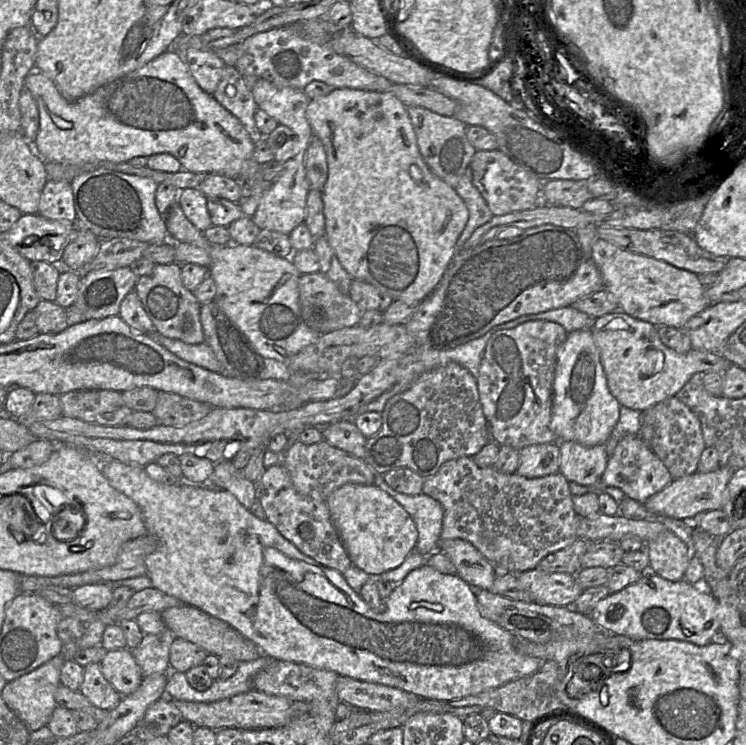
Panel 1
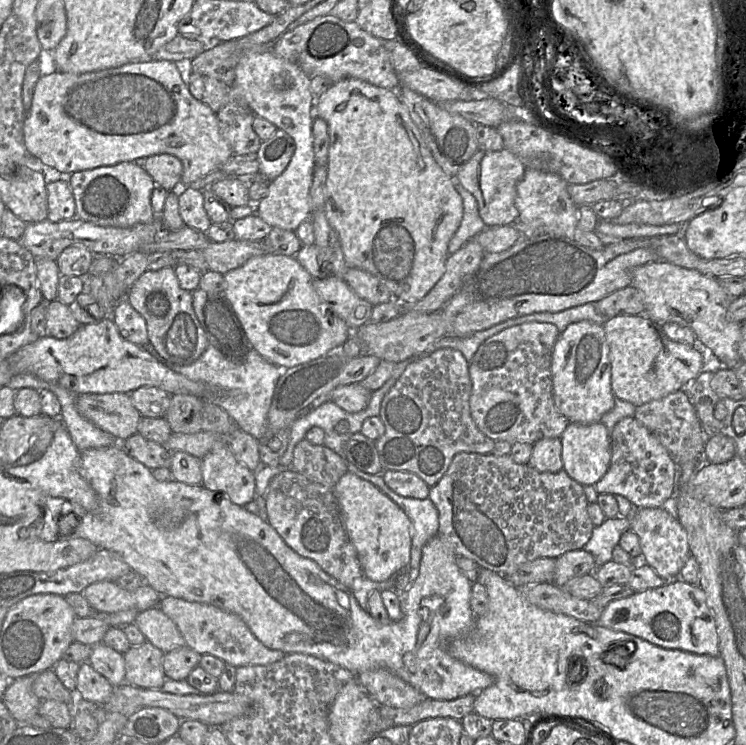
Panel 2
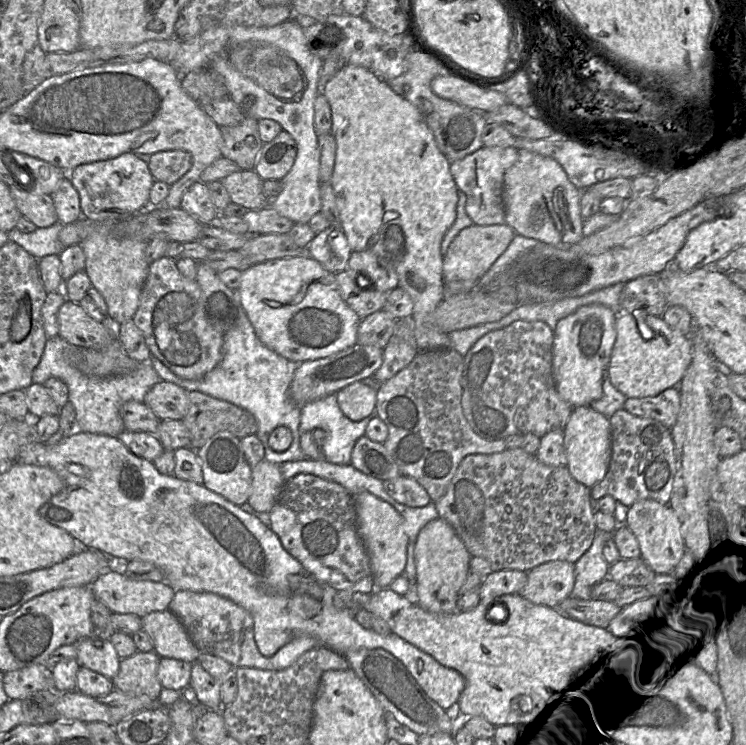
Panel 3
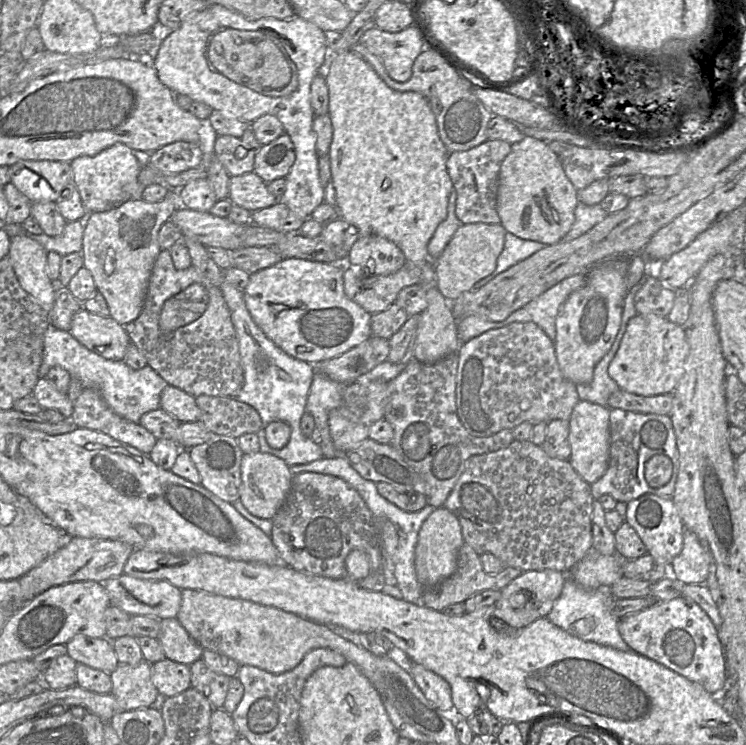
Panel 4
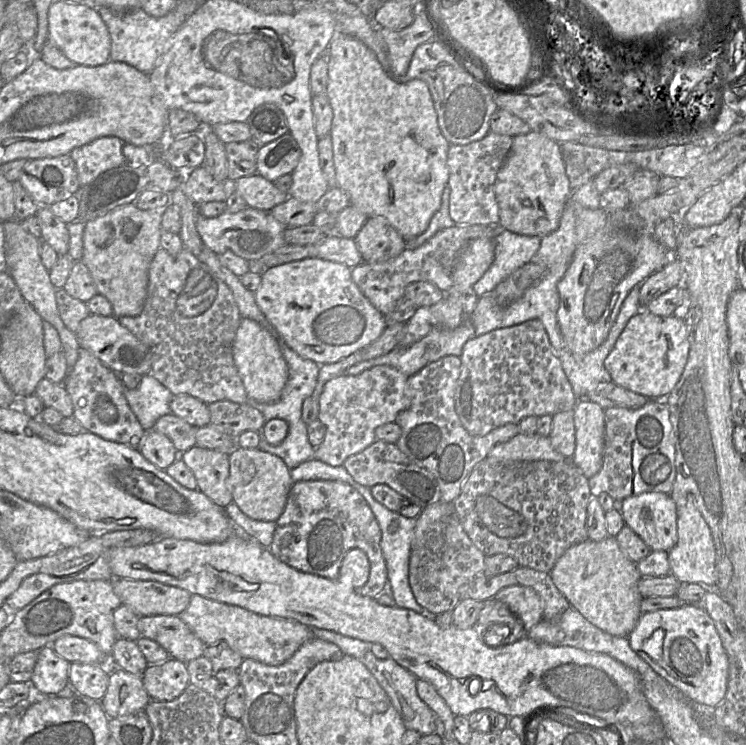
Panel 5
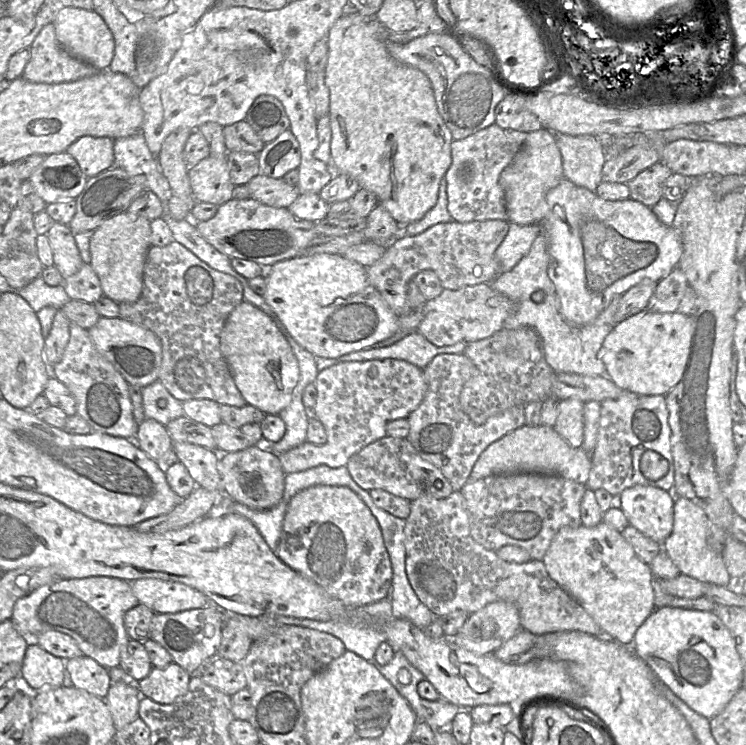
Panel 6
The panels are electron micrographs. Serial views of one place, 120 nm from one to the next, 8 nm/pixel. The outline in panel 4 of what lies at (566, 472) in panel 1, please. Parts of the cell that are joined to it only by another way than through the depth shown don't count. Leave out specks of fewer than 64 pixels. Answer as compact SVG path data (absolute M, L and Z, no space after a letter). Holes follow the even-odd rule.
M579 401L573 408L569 419L569 444L571 455L569 462L577 474L588 484L599 480L606 472L609 463L610 408L587 401Z

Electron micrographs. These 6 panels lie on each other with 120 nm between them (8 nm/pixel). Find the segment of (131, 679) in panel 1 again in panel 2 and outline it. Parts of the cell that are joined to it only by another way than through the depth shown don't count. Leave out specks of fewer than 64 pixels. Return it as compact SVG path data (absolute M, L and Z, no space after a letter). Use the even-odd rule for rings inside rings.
M104 643L92 646L88 663L114 687L126 683L124 654L115 651Z

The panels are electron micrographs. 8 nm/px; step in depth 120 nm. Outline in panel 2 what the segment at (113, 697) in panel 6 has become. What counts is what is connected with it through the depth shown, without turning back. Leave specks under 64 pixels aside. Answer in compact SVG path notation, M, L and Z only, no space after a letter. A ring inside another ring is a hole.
M148 641L140 646L131 646L124 654L126 683L142 689L161 689L166 681L163 670L164 654Z

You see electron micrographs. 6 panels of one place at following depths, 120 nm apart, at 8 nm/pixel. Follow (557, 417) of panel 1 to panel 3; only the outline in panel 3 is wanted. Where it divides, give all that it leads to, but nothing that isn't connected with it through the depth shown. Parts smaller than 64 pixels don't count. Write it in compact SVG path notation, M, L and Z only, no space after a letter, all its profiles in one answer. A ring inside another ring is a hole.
M602 304L579 307L559 320L554 330L553 377L560 397L573 407L589 406L603 394L604 372L616 342L617 314Z

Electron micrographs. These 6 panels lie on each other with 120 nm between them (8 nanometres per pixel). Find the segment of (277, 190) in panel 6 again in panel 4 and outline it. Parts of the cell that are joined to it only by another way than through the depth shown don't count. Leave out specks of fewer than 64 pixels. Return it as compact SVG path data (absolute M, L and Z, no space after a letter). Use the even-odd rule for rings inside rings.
M254 172L230 177L228 199L231 204L251 213L268 208L278 201L278 198L269 192L267 184Z

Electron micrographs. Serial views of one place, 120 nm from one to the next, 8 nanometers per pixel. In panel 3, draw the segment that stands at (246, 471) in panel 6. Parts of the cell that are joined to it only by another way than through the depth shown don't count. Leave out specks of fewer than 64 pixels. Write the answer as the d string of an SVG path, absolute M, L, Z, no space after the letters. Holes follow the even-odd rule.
M263 459L252 467L251 489L247 503L256 512L270 512L284 483L279 465Z

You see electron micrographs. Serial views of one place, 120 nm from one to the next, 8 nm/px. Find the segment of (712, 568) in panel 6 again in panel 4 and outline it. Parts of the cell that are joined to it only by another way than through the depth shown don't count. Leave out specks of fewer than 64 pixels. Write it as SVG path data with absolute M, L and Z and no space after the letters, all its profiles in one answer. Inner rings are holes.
M684 531L683 548L669 565L669 575L684 584L705 584L711 569L711 555L698 537Z

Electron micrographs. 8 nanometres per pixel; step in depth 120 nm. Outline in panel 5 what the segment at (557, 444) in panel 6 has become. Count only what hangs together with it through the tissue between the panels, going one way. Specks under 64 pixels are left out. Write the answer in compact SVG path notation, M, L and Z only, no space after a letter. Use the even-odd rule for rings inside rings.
M517 434L510 440L495 445L488 453L489 459L503 462L551 461L560 462L566 458L556 451L549 437Z

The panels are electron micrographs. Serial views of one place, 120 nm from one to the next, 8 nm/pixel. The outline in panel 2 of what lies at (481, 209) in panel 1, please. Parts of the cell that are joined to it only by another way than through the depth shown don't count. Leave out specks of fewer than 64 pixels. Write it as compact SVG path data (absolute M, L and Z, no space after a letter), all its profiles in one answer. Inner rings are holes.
M454 178L454 187L463 201L463 218L459 228L449 242L449 255L455 253L468 240L486 228L479 215L478 203L475 197L463 187L457 178Z

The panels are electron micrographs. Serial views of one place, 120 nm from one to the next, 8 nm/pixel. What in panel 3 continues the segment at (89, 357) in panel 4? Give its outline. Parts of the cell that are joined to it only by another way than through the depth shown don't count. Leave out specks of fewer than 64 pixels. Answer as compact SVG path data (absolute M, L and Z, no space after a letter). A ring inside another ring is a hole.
M60 336L48 338L42 358L33 371L32 383L44 384L51 377L62 380L68 386L68 401L72 403L76 412L75 430L94 434L103 434L111 437L118 437L118 435L125 430L125 426L120 413L121 406L128 401L143 402L147 392L155 384L160 382L161 378L150 361L140 362L138 364L138 367L133 372L125 375L96 377L84 374L72 364L72 355L78 352L79 349L84 348L72 345Z

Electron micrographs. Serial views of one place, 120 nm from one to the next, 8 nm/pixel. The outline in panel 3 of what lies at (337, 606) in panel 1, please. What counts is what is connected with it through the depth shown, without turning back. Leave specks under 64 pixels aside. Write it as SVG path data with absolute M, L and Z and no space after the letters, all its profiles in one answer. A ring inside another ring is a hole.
M75 430L70 435L63 437L54 445L47 445L36 439L26 443L18 453L15 462L44 466L53 469L63 481L62 490L52 496L39 509L39 514L52 525L60 527L67 531L80 545L81 548L89 548L101 551L110 557L113 561L125 563L132 560L148 561L159 567L165 576L165 582L168 583L175 591L187 590L192 592L210 592L225 597L240 607L248 611L254 621L254 638L260 653L263 656L273 656L280 648L290 642L292 639L309 635L316 638L321 646L343 655L348 651L366 649L384 649L400 660L407 668L410 674L415 678L417 683L425 693L434 700L444 710L448 710L453 704L457 703L460 694L465 687L464 677L454 669L441 665L429 654L423 652L414 645L408 643L398 635L390 633L386 636L379 635L374 630L363 628L355 619L353 612L347 608L337 608L333 604L333 598L337 590L332 587L318 582L310 575L301 565L301 563L291 556L282 546L279 537L271 530L270 527L263 524L257 517L243 511L240 506L233 504L223 496L209 490L203 484L196 484L191 481L176 478L174 475L163 475L157 471L154 464L144 458L132 453L117 437L111 437L103 434L94 434ZM438 517L428 522L419 532L414 557L418 605L431 613L451 614L455 611L459 590L469 573L471 556L453 527Z

